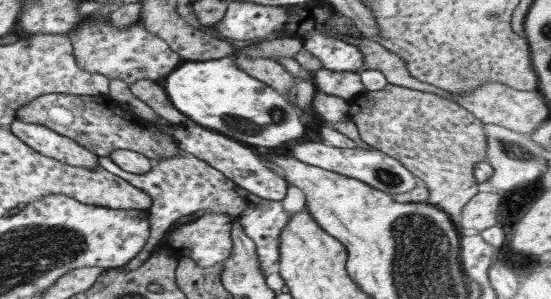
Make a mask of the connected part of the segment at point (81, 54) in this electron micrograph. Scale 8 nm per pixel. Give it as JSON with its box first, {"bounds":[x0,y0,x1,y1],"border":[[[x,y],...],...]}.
{"bounds":[68,17,183,85],"border":[[[85,17],[68,37],[72,46],[71,54],[81,70],[100,74],[108,80],[121,80],[128,85],[141,80],[159,84],[171,70],[175,70],[183,62],[162,38],[147,32],[139,21],[116,29],[108,18],[95,20]]]}

